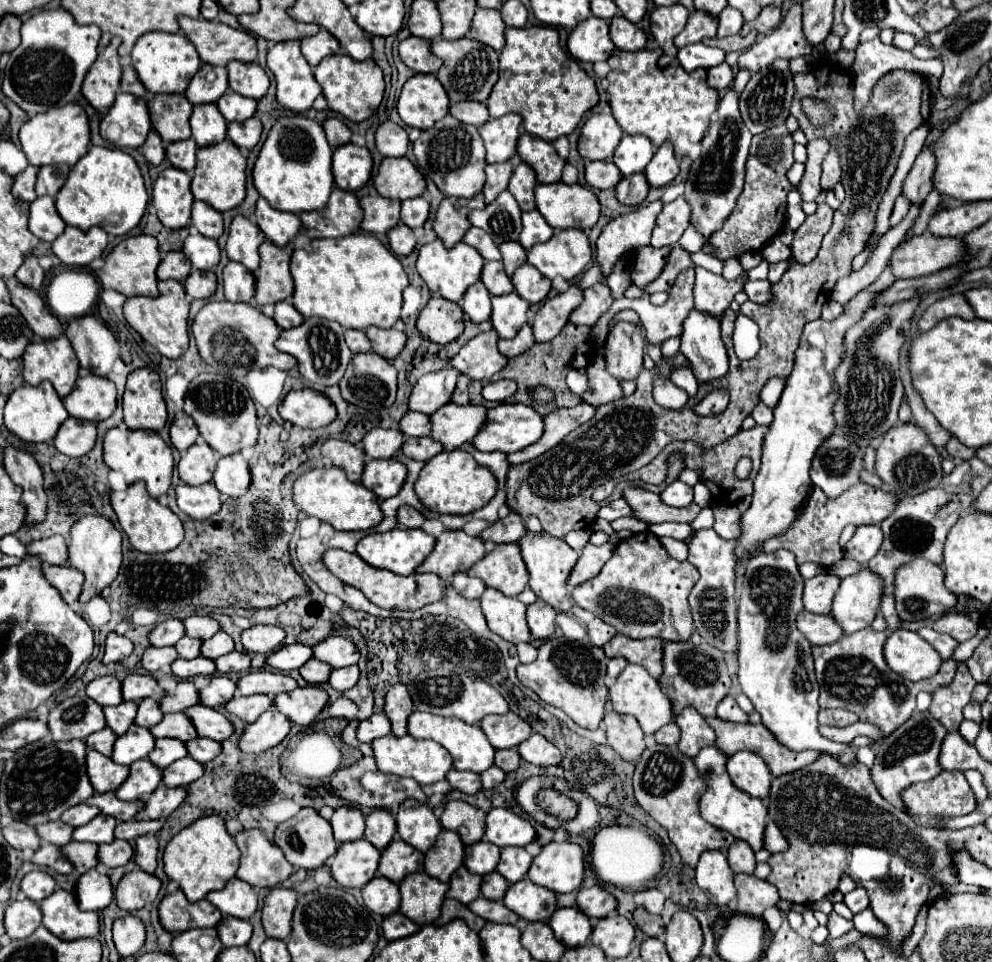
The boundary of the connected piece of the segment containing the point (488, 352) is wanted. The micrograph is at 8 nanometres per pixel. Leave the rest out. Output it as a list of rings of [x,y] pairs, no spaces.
[[[495,329],[479,333],[461,347],[461,351],[451,359],[451,365],[471,379],[489,379],[509,361],[505,355],[501,355],[497,341],[499,335]]]

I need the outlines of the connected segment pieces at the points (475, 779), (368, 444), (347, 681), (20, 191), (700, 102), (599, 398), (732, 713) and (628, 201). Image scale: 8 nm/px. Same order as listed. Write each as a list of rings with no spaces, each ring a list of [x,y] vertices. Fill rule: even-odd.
[[[451,769],[447,773],[447,781],[451,783],[453,789],[459,789],[463,793],[469,793],[469,795],[475,795],[483,789],[481,785],[481,775],[477,773],[471,773],[471,771],[457,771],[457,769]]]
[[[375,427],[363,437],[363,449],[371,459],[389,459],[401,449],[403,441],[405,437],[399,429]]]
[[[351,665],[351,667],[343,667],[343,669],[335,669],[329,677],[329,685],[335,687],[337,691],[347,691],[351,689],[355,683],[359,681],[359,667]]]
[[[29,165],[23,173],[19,173],[15,177],[15,185],[13,185],[13,197],[15,199],[21,199],[21,201],[33,201],[37,195],[35,195],[35,179],[37,179],[37,171],[39,167],[35,165]]]
[[[641,49],[635,53],[615,51],[609,59],[611,71],[607,75],[609,103],[613,117],[625,133],[647,135],[655,147],[669,139],[675,145],[675,153],[685,155],[683,145],[703,139],[709,119],[717,109],[719,93],[707,85],[705,69],[687,73],[679,63],[661,69],[657,65],[659,57],[661,49]]]
[[[597,355],[589,361],[589,383],[591,383],[593,391],[585,393],[581,399],[595,407],[623,397],[621,383],[613,375],[609,375],[609,371],[605,369],[605,359],[601,355]]]
[[[727,695],[719,707],[717,707],[717,717],[719,719],[731,721],[733,723],[749,723],[749,715],[745,711],[741,711],[741,707],[737,705],[737,701]]]
[[[635,173],[635,175],[623,177],[623,179],[617,183],[615,191],[617,191],[619,203],[637,207],[637,205],[641,205],[641,203],[647,199],[649,183],[647,183],[647,179],[645,179],[643,173]]]

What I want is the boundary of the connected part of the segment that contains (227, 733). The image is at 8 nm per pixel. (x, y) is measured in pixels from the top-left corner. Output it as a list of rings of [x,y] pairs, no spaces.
[[[191,707],[191,711],[185,711],[185,715],[195,721],[195,727],[199,731],[199,737],[207,737],[213,741],[225,741],[233,735],[235,727],[233,723],[219,711],[211,707]]]

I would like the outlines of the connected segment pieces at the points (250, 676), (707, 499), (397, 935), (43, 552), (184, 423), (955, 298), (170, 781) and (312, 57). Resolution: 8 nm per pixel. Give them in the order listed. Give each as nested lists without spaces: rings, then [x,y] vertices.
[[[251,671],[237,681],[239,693],[241,695],[255,695],[255,693],[265,693],[265,695],[279,695],[281,691],[293,691],[297,687],[297,681],[289,675],[283,673],[273,673],[273,671]]]
[[[699,481],[699,483],[693,487],[693,491],[695,491],[695,503],[697,503],[699,507],[711,505],[713,497],[711,497],[711,491],[707,491],[707,485],[705,485],[705,483]]]
[[[393,913],[393,915],[387,915],[383,919],[383,935],[387,941],[395,941],[395,939],[403,939],[403,937],[409,937],[413,933],[417,933],[421,929],[421,925],[413,923],[411,919],[407,919],[403,913]]]
[[[53,535],[49,539],[39,539],[27,545],[31,555],[39,555],[45,563],[51,565],[65,565],[69,563],[69,549],[63,535]]]
[[[177,411],[171,423],[171,443],[181,453],[185,453],[191,445],[197,443],[197,437],[199,437],[199,431],[197,431],[195,421],[185,411]]]
[[[949,295],[945,299],[935,301],[921,317],[919,321],[919,329],[921,331],[929,331],[931,327],[935,327],[939,321],[943,321],[945,317],[963,317],[963,319],[975,319],[975,311],[971,309],[969,301],[965,299],[965,295]]]
[[[183,757],[171,763],[171,767],[163,769],[163,783],[167,787],[187,787],[195,779],[201,779],[203,773],[205,773],[205,767],[201,763],[197,763],[191,757]]]
[[[321,31],[315,37],[307,37],[301,41],[301,51],[305,59],[311,63],[311,67],[317,67],[321,59],[329,55],[337,55],[341,51],[341,45],[335,37],[329,35],[329,31]]]

